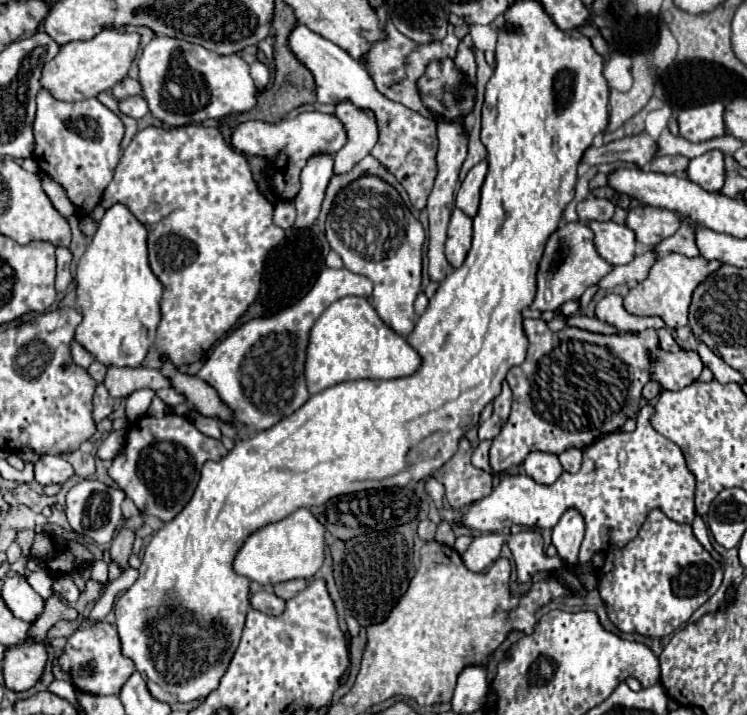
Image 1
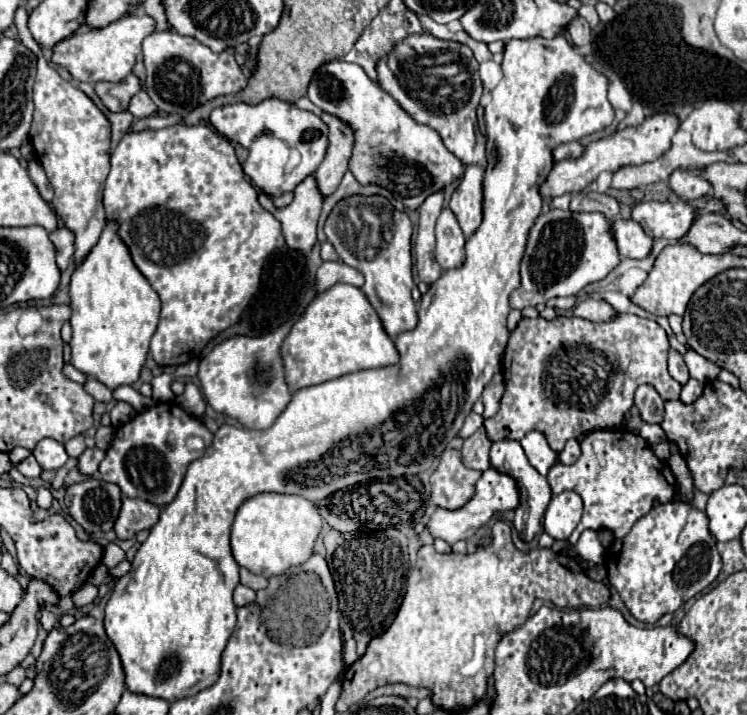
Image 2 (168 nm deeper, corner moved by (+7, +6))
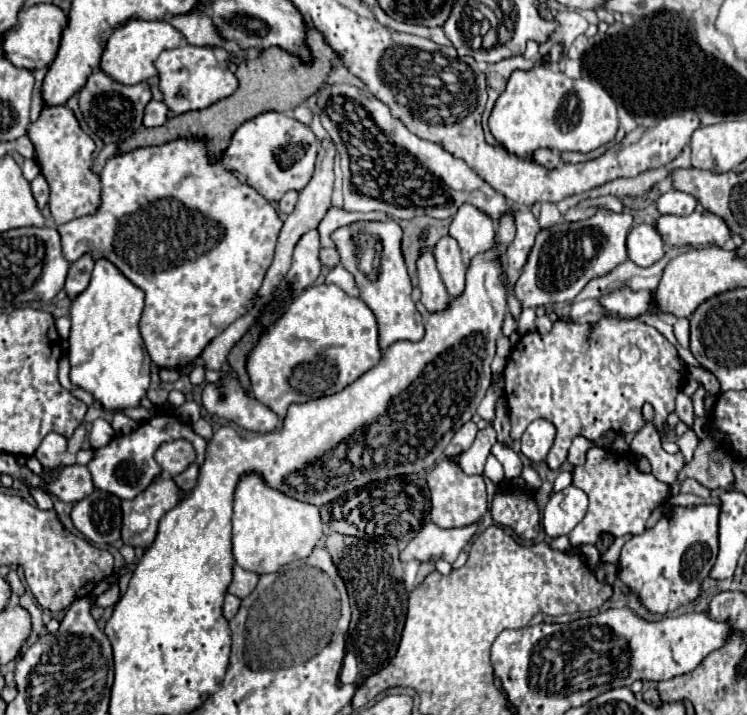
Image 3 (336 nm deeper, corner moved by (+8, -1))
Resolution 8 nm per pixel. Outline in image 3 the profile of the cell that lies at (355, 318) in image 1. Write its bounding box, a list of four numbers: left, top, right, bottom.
[246,285,380,421]

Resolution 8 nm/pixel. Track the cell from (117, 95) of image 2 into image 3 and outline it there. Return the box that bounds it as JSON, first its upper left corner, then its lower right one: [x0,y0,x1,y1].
[78,69,152,143]

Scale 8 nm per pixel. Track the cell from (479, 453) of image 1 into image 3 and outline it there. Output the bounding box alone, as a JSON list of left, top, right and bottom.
[456,427,496,475]

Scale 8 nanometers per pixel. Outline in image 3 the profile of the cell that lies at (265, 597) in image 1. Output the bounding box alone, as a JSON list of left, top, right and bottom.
[222,593,240,619]

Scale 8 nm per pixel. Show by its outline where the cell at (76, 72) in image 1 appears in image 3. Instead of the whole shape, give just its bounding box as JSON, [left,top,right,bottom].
[100,19,184,85]

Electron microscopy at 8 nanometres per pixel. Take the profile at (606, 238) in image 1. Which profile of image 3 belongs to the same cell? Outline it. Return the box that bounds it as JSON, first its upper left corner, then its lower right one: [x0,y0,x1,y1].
[628,225,664,267]

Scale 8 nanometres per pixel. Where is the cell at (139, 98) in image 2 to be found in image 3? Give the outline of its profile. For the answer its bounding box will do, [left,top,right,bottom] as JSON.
[144,101,168,127]

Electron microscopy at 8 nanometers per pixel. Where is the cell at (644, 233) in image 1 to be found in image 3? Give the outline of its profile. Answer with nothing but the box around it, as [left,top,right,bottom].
[656,211,730,247]

